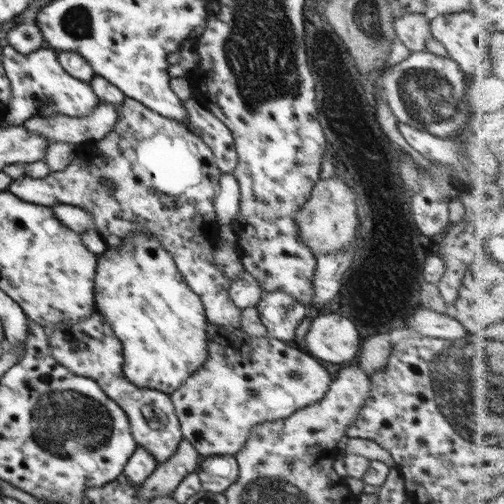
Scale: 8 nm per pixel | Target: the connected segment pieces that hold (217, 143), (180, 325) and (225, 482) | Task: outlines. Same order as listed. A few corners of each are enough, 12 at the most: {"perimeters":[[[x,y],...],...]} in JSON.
{"perimeters":[[[196,99],[182,103],[187,128],[233,175],[238,154],[231,131]],[[158,238],[98,256],[94,308],[135,385],[208,359],[200,297]],[[235,456],[205,457],[196,470],[203,490],[224,493],[236,482]]]}

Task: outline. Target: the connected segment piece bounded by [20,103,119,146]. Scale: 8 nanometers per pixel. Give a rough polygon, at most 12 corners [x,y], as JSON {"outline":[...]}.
{"outline":[[99,103],[88,116],[24,122],[49,142],[100,141],[118,122],[118,105]]}

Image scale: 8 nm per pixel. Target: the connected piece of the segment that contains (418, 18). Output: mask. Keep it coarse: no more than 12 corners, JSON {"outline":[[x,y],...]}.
{"outline":[[406,13],[394,19],[397,40],[412,53],[432,39],[431,16]]}

